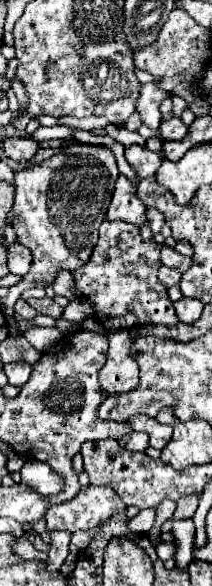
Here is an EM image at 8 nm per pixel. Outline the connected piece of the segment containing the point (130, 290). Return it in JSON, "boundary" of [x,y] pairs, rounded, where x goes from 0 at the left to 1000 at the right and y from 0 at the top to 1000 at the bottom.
{"boundary":[[[491,375],[472,386],[472,406],[425,433],[406,454],[340,464],[358,491],[387,509],[453,529],[453,546],[491,556],[491,570],[604,563],[670,553],[840,553],[840,539],[792,509],[783,488],[745,478],[764,416],[726,410],[670,410],[660,392],[594,379]]]}

